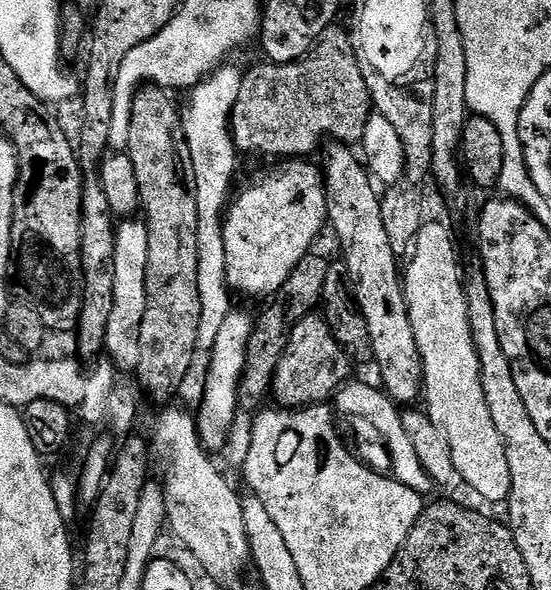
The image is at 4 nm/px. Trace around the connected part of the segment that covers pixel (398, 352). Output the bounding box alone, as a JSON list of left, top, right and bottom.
[322,142,424,405]

